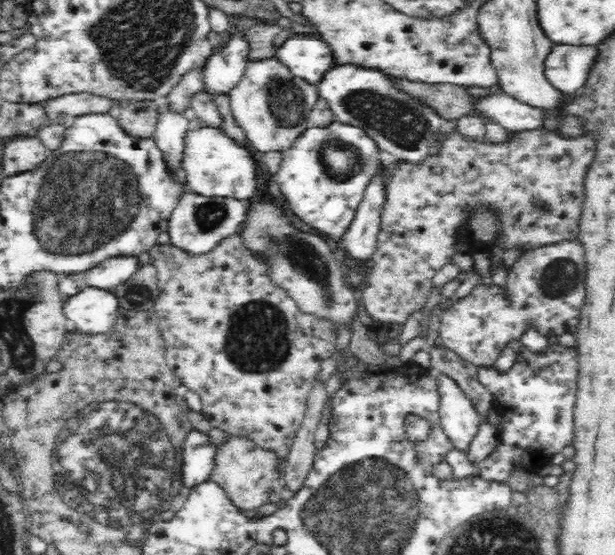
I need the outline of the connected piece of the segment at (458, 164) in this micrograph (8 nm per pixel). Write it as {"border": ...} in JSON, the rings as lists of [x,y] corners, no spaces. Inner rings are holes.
{"border":[[[540,128],[510,136],[508,142],[500,144],[466,140],[452,132],[443,142],[443,149],[429,157],[425,165],[417,167],[407,162],[396,163],[386,181],[387,203],[382,211],[381,229],[371,258],[375,262],[374,268],[368,276],[367,285],[357,293],[360,313],[367,323],[404,323],[410,313],[422,308],[433,287],[431,279],[434,274],[450,262],[455,252],[468,251],[464,229],[466,211],[478,202],[489,202],[503,214],[504,228],[499,234],[497,249],[513,248],[515,245],[531,249],[578,239],[586,175],[597,157],[599,140],[595,132],[585,131],[579,137],[566,139],[554,130]],[[541,204],[550,206],[548,214],[541,212]]]}

